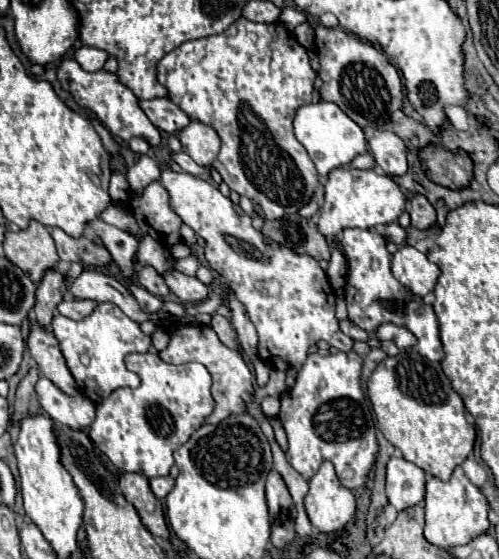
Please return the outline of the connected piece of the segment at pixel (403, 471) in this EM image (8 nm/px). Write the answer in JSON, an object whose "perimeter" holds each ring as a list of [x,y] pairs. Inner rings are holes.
{"perimeter":[[[391,457],[387,463],[387,483],[385,493],[389,503],[403,511],[411,505],[423,501],[425,489],[425,471],[417,465],[405,461],[403,457]]]}

